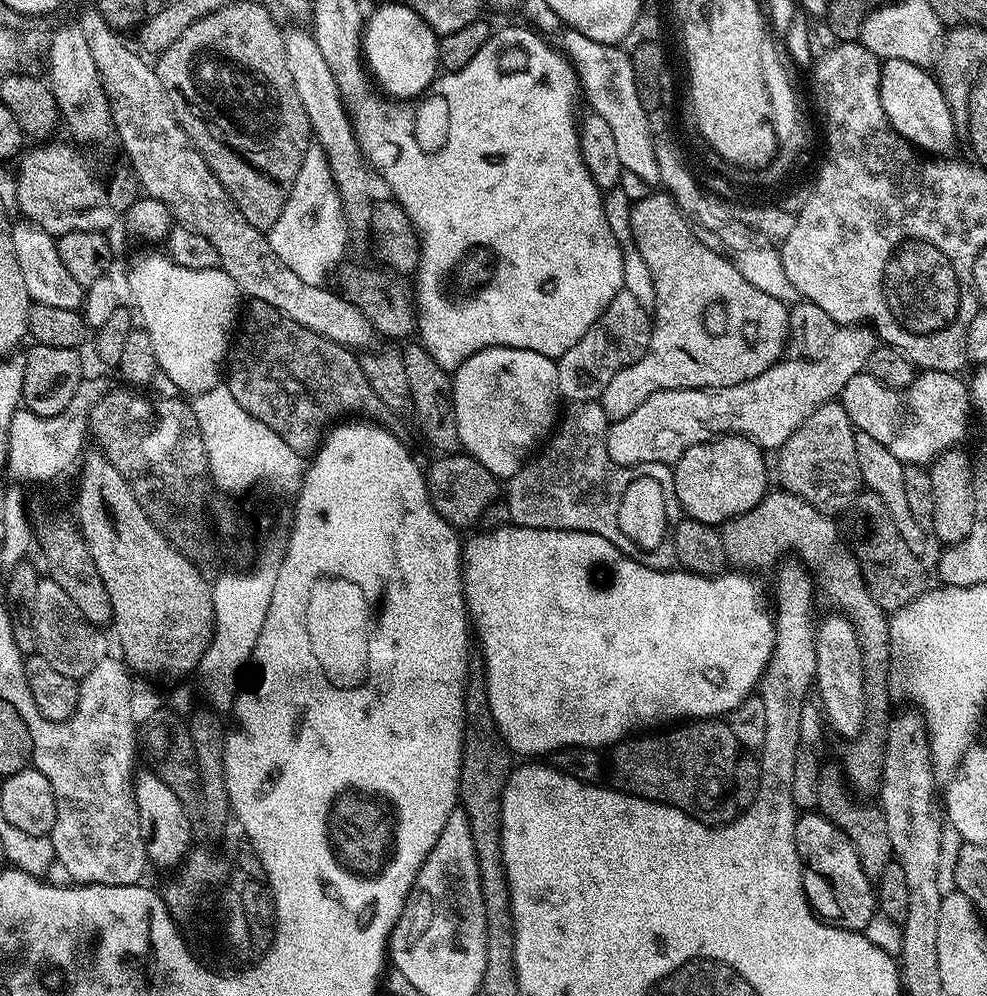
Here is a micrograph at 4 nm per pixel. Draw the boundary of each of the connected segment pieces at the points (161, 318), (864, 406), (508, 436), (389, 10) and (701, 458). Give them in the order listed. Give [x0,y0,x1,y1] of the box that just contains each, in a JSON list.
[[128,251,242,398],[839,370,970,466],[452,348,562,478],[362,2,441,100],[672,436,770,526]]

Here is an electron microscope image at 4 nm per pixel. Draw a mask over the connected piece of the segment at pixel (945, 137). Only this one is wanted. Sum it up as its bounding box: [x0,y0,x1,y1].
[880,58,958,154]

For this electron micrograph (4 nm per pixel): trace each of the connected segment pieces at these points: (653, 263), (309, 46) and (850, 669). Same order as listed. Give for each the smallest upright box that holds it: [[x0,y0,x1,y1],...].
[[599,190,790,421],[283,26,391,231],[815,614,866,738]]

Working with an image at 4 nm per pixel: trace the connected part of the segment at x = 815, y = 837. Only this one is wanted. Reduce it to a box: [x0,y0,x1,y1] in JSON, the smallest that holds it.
[794,810,878,932]

